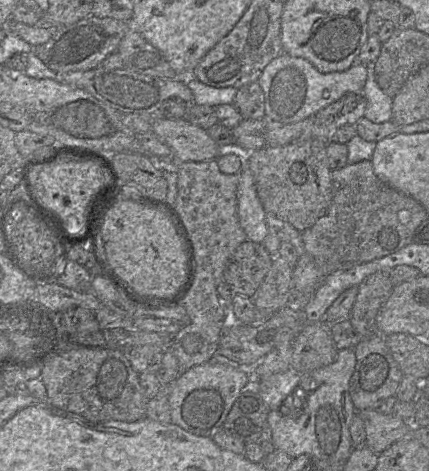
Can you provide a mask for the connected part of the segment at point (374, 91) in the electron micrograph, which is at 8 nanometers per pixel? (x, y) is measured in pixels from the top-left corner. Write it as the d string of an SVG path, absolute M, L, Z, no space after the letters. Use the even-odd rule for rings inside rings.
M367 63L367 78L363 95L367 104L364 117L374 123L383 123L392 120L393 98L387 95L375 81L374 63Z

